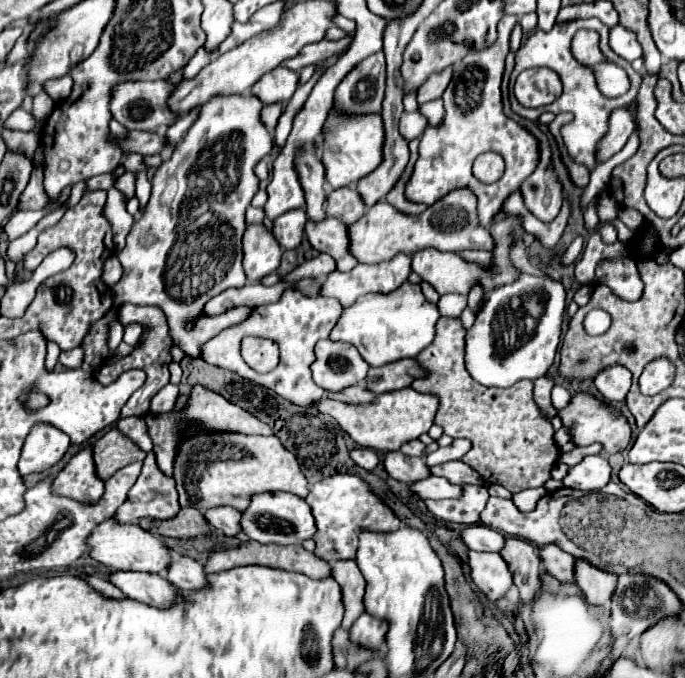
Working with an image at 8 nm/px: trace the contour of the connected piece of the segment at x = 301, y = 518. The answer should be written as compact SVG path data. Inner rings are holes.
M286 492L256 494L252 498L250 508L242 516L242 528L250 540L256 540L260 544L282 544L282 546L310 540L316 534L316 524L310 506L302 498Z

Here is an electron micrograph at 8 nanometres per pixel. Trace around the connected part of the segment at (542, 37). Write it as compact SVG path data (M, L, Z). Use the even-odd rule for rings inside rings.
M596 18L592 20L572 20L572 22L566 22L566 24L556 24L550 32L542 32L542 30L536 30L522 46L520 50L516 52L516 68L512 72L512 80L526 68L534 68L534 66L546 66L546 68L552 68L554 72L558 72L558 76L562 78L562 84L564 84L564 92L558 100L554 100L550 106L542 106L542 108L524 108L524 106L518 106L518 100L512 96L510 102L512 102L512 110L518 112L520 116L528 118L528 120L538 120L538 116L542 112L554 112L554 114L560 114L560 112L572 112L574 119L571 123L566 124L560 130L564 142L566 142L566 148L570 157L579 164L586 164L588 168L594 168L596 162L594 162L594 152L596 152L597 143L608 130L608 118L610 118L610 112L614 108L620 108L624 104L630 104L634 102L634 94L638 92L638 86L642 82L642 76L638 72L632 70L630 62L618 58L610 46L608 46L608 28L598 22ZM578 30L596 30L600 35L600 50L604 54L606 60L618 64L620 68L626 70L628 78L630 78L630 90L618 98L606 98L600 90L598 90L598 84L596 84L596 78L594 78L593 72L586 66L582 66L574 56L572 56L572 50L570 50L570 42L574 38L574 34Z

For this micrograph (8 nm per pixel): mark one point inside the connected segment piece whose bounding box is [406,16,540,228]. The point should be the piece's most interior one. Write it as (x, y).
(474, 122)

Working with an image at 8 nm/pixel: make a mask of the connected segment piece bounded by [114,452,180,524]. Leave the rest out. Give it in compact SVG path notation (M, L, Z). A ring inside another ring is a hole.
M148 452L142 474L130 488L126 502L116 510L114 520L120 524L138 524L140 518L168 520L180 512L174 478L166 478L156 466L156 458Z

